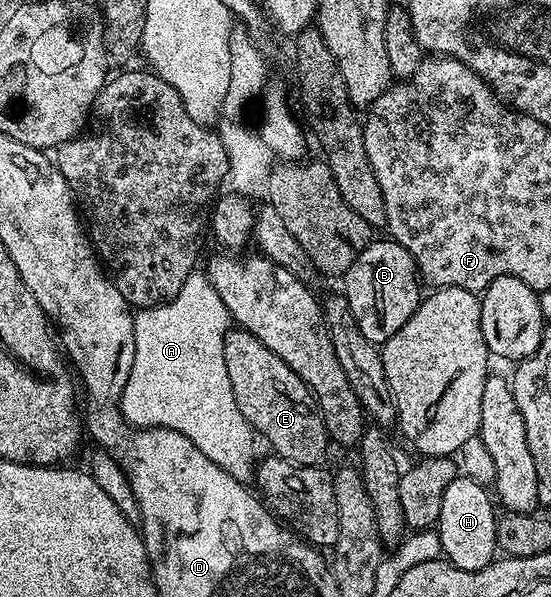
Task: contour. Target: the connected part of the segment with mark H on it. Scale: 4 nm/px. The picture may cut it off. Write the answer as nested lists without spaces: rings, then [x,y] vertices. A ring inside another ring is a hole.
[[[457,475],[450,483],[450,487],[446,487],[446,495],[442,495],[438,532],[441,554],[451,565],[462,571],[482,571],[497,560],[498,512],[496,513],[495,508],[497,509],[497,506],[494,504],[493,494],[485,486],[474,483],[474,479]]]

